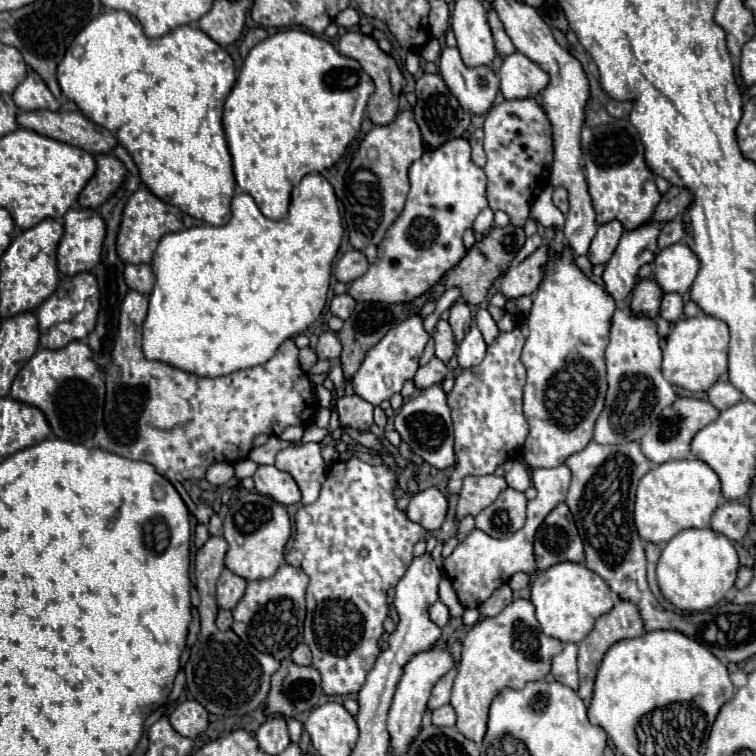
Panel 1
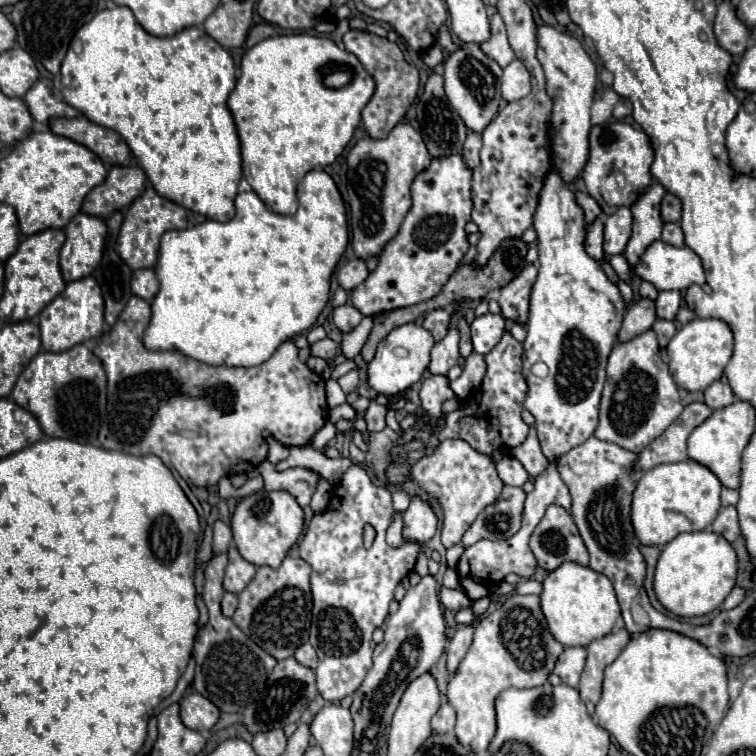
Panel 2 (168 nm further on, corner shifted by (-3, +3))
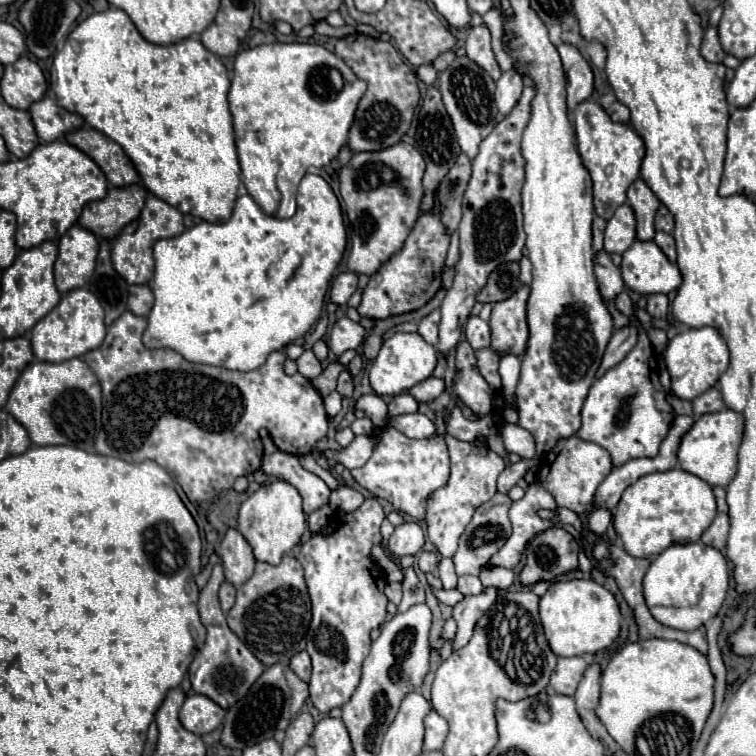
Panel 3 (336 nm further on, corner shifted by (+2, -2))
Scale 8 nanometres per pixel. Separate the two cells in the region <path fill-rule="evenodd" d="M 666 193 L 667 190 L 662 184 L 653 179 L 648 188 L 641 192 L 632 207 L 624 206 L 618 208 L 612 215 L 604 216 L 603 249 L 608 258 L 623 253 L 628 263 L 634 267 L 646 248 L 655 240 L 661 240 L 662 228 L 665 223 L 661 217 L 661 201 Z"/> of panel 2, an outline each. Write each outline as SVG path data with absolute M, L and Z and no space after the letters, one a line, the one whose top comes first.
M653 179L646 190L642 191L631 211L633 217L632 234L623 255L634 267L646 248L655 240L661 240L664 223L661 217L661 201L667 193L660 182Z
M621 207L604 216L603 249L606 256L612 257L625 252L632 234L633 217L631 207Z

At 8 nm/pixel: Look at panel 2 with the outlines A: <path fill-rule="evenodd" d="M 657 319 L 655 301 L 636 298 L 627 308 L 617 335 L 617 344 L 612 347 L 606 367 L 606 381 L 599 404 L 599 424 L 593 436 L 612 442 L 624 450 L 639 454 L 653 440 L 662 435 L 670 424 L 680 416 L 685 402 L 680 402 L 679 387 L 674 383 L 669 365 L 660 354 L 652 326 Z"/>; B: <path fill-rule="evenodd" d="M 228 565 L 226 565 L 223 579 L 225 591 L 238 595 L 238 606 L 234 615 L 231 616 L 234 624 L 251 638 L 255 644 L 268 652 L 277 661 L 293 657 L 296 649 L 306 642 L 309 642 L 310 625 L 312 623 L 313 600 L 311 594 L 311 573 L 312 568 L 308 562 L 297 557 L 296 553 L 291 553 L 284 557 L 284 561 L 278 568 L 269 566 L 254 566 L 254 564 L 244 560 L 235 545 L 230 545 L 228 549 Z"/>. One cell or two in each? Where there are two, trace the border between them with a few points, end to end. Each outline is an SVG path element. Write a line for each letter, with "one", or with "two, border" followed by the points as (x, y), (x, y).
A: two, border (650, 329), (640, 332), (631, 339), (617, 343)
B: two, border (257, 567), (252, 579), (239, 592), (239, 595)

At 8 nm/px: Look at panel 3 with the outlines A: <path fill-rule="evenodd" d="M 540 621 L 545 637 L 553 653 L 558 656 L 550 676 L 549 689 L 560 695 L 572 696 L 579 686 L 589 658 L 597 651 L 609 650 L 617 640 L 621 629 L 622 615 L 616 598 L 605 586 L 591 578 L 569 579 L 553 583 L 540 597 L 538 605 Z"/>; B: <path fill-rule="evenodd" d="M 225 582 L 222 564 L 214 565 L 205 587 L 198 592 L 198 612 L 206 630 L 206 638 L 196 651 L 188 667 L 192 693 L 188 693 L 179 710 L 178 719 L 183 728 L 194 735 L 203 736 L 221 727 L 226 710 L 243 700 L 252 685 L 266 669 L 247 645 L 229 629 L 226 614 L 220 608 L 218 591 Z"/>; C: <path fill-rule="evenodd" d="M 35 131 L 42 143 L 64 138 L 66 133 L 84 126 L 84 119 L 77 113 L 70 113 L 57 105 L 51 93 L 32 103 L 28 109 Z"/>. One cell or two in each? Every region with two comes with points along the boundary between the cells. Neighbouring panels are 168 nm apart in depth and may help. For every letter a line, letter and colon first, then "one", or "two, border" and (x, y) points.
A: two, border (558, 656), (585, 655), (589, 657)
B: two, border (192, 693), (208, 696), (225, 710)
C: one

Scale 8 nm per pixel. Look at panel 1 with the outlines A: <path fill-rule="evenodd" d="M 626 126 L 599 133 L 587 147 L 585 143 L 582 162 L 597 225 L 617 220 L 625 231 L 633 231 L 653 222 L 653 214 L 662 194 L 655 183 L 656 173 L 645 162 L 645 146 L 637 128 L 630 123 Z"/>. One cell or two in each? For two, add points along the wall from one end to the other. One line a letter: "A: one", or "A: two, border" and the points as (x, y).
A: one

